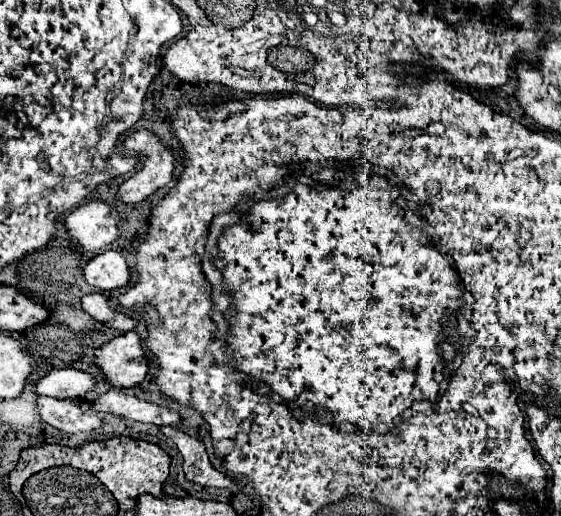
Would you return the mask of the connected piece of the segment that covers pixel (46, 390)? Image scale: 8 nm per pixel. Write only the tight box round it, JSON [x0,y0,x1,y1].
[37,368,97,400]

